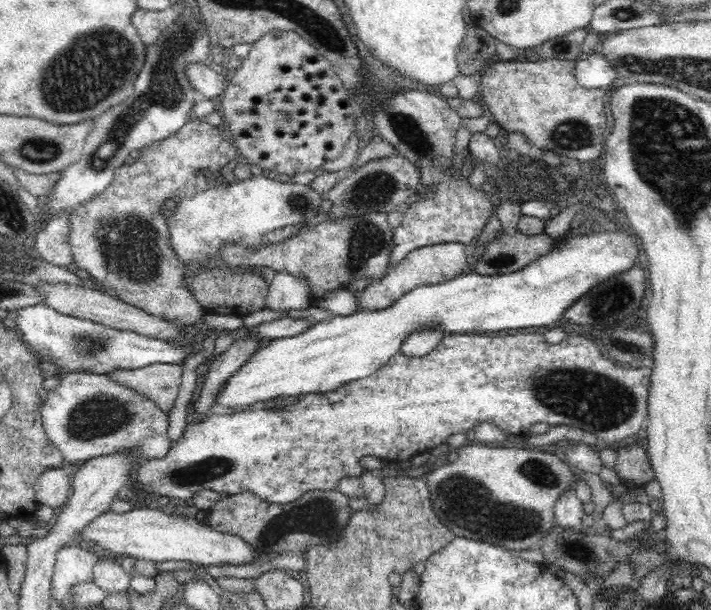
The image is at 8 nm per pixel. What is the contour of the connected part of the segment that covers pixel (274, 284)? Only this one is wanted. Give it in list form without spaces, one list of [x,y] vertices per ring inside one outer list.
[[[279,272],[269,282],[269,290],[264,302],[264,309],[269,315],[293,308],[305,310],[312,304],[308,300],[308,287],[304,279],[296,279],[288,273]]]

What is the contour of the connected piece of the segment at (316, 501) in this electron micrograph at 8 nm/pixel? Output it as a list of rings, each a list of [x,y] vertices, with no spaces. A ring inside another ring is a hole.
[[[335,489],[311,490],[286,504],[263,501],[254,493],[244,492],[220,498],[208,510],[202,525],[218,532],[229,532],[244,539],[246,544],[260,555],[242,565],[260,566],[282,553],[298,554],[306,558],[310,547],[332,546],[342,536],[354,512],[349,497]]]

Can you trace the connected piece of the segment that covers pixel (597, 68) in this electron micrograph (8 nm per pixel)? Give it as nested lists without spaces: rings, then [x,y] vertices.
[[[597,51],[586,58],[579,58],[575,66],[575,78],[580,86],[588,90],[605,89],[616,80],[616,71],[612,69],[604,56]]]

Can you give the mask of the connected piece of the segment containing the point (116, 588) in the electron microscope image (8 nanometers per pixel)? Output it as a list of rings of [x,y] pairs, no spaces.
[[[106,556],[104,559],[96,561],[92,568],[91,580],[106,594],[128,592],[131,576],[125,573],[120,562],[120,558]]]

